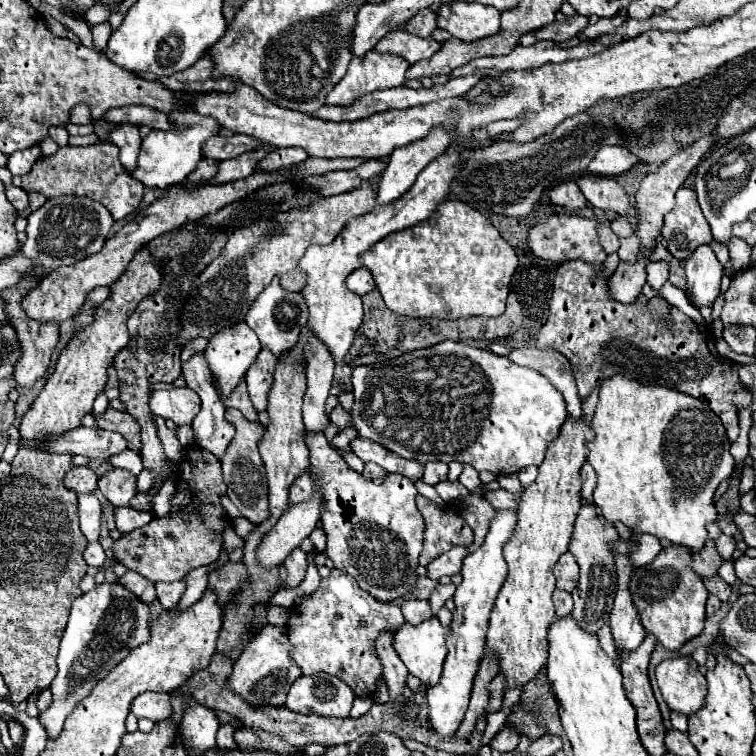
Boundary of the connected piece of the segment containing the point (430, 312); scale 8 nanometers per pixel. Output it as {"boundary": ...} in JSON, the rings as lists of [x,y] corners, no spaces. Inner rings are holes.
{"boundary":[[[442,201],[428,221],[422,221],[404,231],[390,233],[382,241],[378,241],[376,247],[362,253],[360,261],[372,273],[374,283],[388,309],[400,315],[438,319],[474,317],[476,313],[494,313],[484,317],[502,315],[510,279],[518,265],[514,249],[504,241],[492,221],[460,201]]]}

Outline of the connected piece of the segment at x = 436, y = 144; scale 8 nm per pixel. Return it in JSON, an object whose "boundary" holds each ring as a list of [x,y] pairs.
{"boundary":[[[436,129],[428,141],[416,141],[416,145],[406,145],[396,149],[390,155],[388,169],[384,171],[380,183],[378,183],[378,193],[376,201],[380,205],[388,205],[402,197],[416,181],[418,173],[436,157],[448,149],[450,137],[444,133],[444,129]]]}

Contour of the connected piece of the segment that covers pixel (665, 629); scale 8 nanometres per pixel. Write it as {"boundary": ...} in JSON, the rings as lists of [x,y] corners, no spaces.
{"boundary":[[[684,547],[662,549],[650,565],[636,569],[630,581],[630,593],[646,633],[654,635],[662,647],[678,651],[686,641],[702,633],[708,591],[702,579],[692,573],[690,553]]]}

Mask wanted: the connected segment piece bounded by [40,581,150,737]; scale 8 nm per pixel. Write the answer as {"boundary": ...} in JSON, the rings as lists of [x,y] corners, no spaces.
{"boundary":[[[104,581],[74,599],[68,625],[60,641],[58,673],[50,685],[54,701],[46,711],[40,713],[40,721],[44,721],[50,737],[58,737],[64,719],[68,717],[68,713],[72,713],[76,701],[84,699],[84,695],[90,693],[96,681],[108,675],[128,655],[128,631],[124,631],[124,613],[150,613],[150,609],[142,599],[138,599],[118,581]]]}

